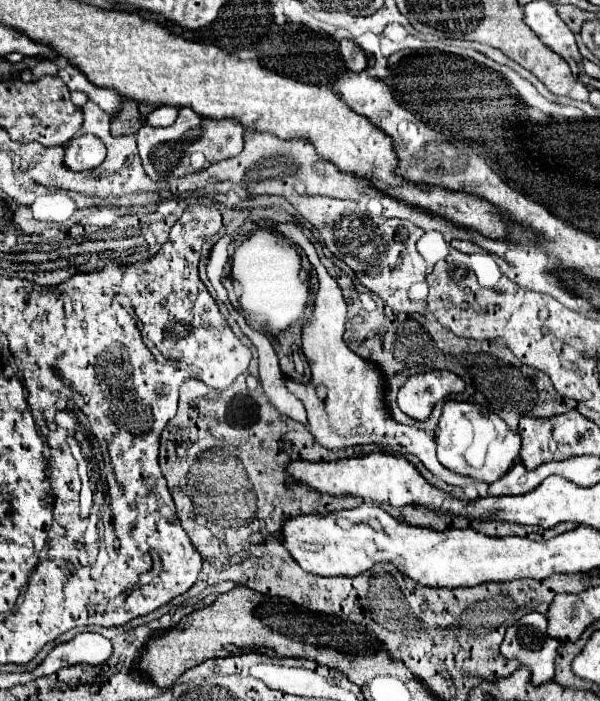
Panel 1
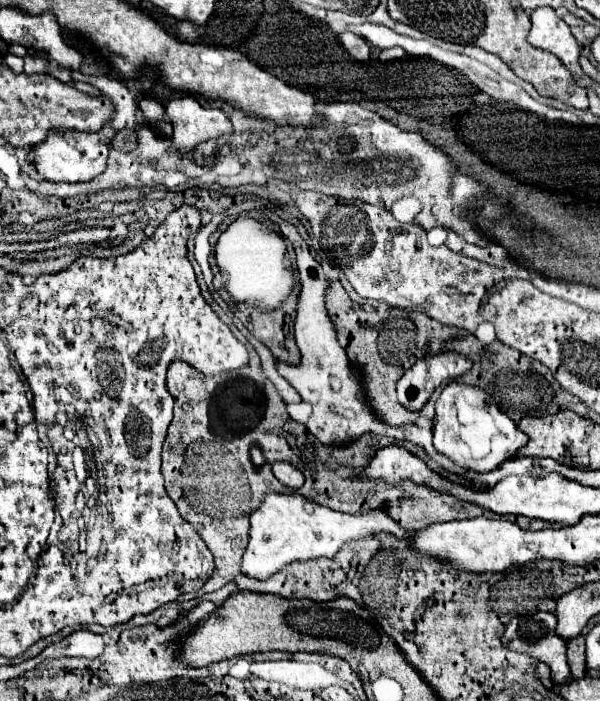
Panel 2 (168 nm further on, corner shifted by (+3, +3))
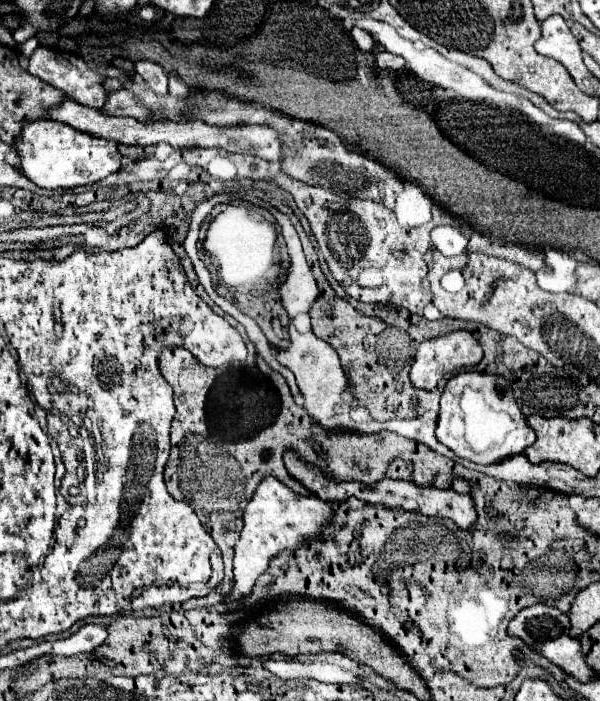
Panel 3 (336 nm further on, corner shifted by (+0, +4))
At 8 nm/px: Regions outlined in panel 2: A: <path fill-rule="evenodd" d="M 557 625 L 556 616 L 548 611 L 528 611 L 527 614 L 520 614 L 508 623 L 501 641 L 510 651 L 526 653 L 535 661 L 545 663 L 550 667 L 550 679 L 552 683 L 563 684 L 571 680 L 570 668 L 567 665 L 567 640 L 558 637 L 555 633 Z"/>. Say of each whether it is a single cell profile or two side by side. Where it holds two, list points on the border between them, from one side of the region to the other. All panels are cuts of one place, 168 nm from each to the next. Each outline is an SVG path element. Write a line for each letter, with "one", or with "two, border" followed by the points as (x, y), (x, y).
A: one

